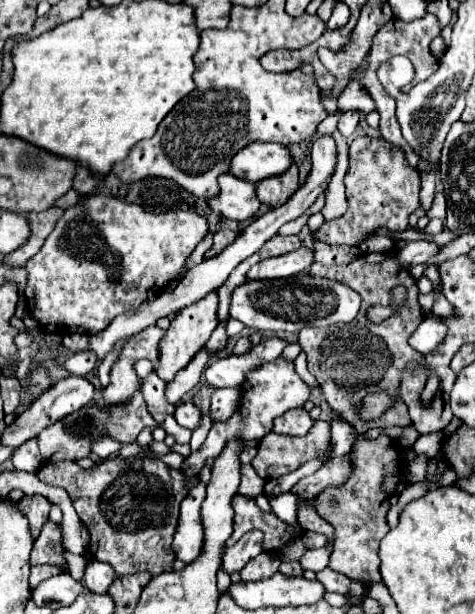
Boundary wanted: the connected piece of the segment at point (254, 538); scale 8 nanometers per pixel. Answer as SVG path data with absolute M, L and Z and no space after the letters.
M260 531L244 533L236 545L226 547L224 561L222 561L222 569L228 575L234 573L234 571L240 571L258 553L262 553L262 533Z

